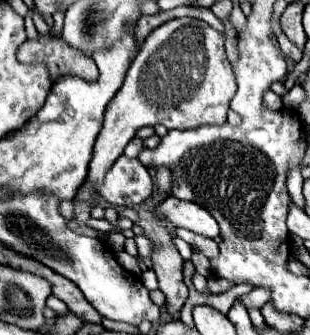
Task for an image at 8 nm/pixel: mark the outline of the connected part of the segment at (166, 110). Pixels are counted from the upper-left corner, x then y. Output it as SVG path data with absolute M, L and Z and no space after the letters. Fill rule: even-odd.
M175 18L155 28L131 62L121 90L107 106L103 130L95 142L87 182L75 198L75 220L85 224L91 216L91 198L95 184L103 180L107 168L123 154L125 146L143 126L163 124L165 128L189 130L203 124L225 124L233 94L237 92L235 76L225 54L223 34L197 18Z

